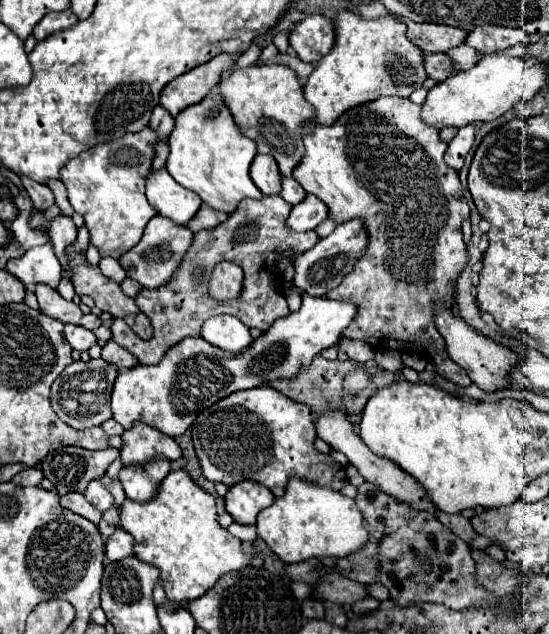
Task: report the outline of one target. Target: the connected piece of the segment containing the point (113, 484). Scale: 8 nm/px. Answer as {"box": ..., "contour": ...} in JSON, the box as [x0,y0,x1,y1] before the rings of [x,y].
{"box":[100,475,126,507],"contour":[[[102,475],[102,477],[100,477],[100,481],[102,481],[102,485],[104,485],[106,489],[110,489],[112,497],[116,499],[116,505],[120,507],[120,505],[122,505],[122,499],[126,497],[126,493],[124,493],[124,489],[122,489],[120,481],[118,481],[118,479],[110,479],[108,475]]]}

